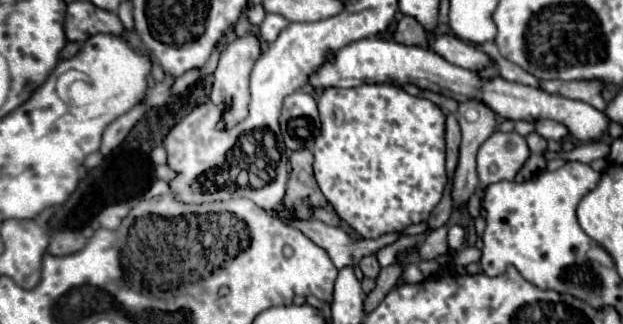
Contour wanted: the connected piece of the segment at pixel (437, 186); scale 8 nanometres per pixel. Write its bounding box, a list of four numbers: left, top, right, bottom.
[312,84,448,238]

